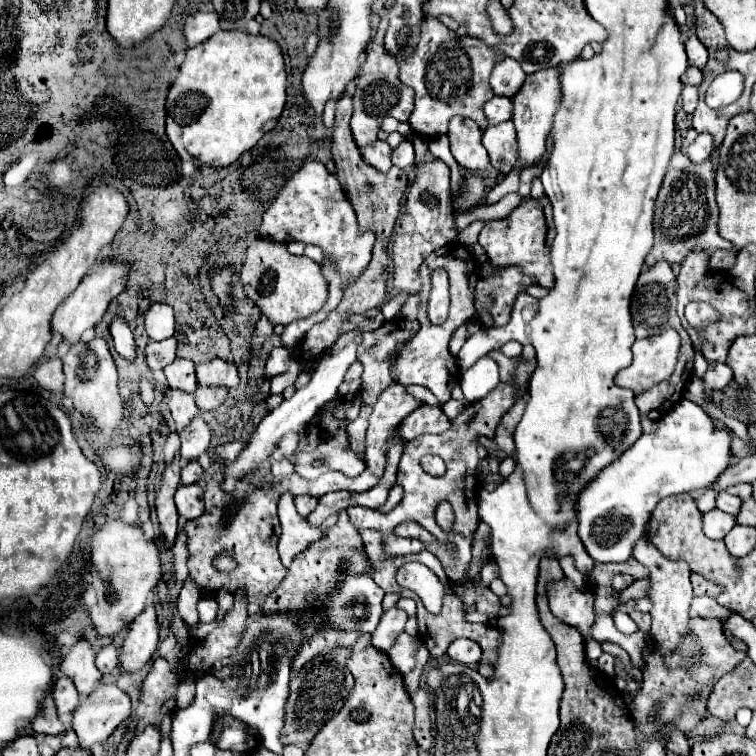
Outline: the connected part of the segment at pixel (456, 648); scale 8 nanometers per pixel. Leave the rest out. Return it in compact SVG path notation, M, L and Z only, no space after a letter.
M457 638L451 642L451 646L447 648L445 656L449 656L449 660L459 662L459 664L467 664L467 666L475 666L481 660L481 648L477 642L467 640L467 638Z

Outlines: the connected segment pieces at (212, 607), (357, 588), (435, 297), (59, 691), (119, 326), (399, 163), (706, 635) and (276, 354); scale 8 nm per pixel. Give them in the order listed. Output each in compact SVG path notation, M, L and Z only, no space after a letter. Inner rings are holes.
M203 598L197 606L199 610L199 622L213 622L217 614L217 602L215 598Z
M359 574L359 576L345 576L341 582L341 590L333 594L331 606L327 608L327 622L331 626L339 626L341 630L375 630L375 624L379 624L381 618L381 600L383 600L383 590L373 582L369 574Z
M435 270L431 274L431 294L429 294L429 318L433 324L441 324L447 318L449 312L449 284L447 284L447 272Z
M61 676L61 678L55 682L53 696L55 696L55 704L57 704L59 714L73 712L73 710L79 706L79 692L75 690L71 678L67 678L67 676Z
M115 316L113 322L109 324L109 332L113 336L113 344L115 344L115 350L127 358L127 360L133 360L135 358L135 342L133 342L133 332L131 328L127 326L127 322L121 318L121 316Z
M401 142L395 150L393 150L393 164L397 166L397 168L403 168L403 170L407 170L407 168L411 168L413 166L413 160L415 160L415 152L413 152L413 144L411 142Z
M693 618L691 620L691 632L695 634L699 642L699 654L705 658L705 662L715 666L717 678L721 678L725 672L735 668L745 656L745 652L735 650L719 630L719 620L705 620L705 618Z
M273 350L267 358L267 364L265 364L265 372L263 372L265 380L271 380L271 378L287 372L289 360L291 360L289 350Z

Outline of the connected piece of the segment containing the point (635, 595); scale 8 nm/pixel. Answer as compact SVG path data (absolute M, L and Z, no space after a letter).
M643 578L643 580L633 582L629 588L625 588L625 590L621 592L621 604L625 604L627 600L639 600L639 598L647 596L647 594L649 594L649 586L651 586L649 578Z

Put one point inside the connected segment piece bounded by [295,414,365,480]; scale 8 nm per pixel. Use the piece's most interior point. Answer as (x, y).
(340, 458)

